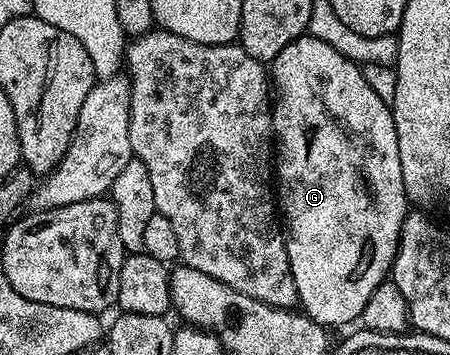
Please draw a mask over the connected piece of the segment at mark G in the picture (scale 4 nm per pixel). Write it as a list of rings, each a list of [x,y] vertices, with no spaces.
[[[309,33],[296,41],[284,45],[272,64],[272,91],[276,98],[272,103],[272,135],[276,140],[276,195],[280,200],[280,211],[286,214],[284,219],[284,238],[286,256],[290,262],[290,272],[298,290],[298,303],[301,310],[327,329],[342,327],[345,323],[361,320],[364,305],[368,297],[376,293],[382,283],[387,282],[394,266],[394,254],[398,251],[398,236],[402,233],[402,223],[408,214],[408,200],[404,189],[404,177],[400,169],[400,149],[396,137],[394,112],[391,104],[380,101],[376,89],[368,85],[366,72],[359,64],[346,59],[327,41],[318,40]]]

